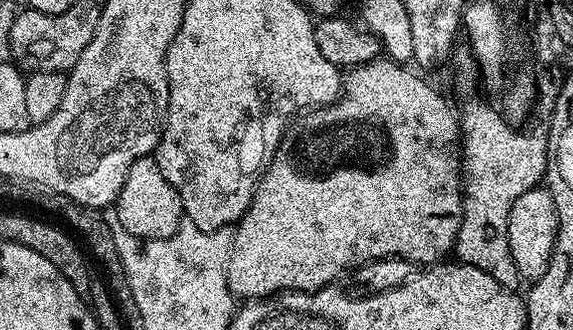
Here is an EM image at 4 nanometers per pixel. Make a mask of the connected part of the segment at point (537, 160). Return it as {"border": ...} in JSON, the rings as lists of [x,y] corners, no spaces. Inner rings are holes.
{"border":[[[473,100],[459,112],[465,201],[455,256],[460,263],[470,264],[491,274],[491,278],[495,278],[500,284],[513,286],[518,283],[519,277],[515,270],[515,258],[511,258],[511,242],[507,234],[511,206],[515,198],[542,183],[551,160],[549,137],[544,123],[520,132],[517,129],[520,127],[504,119],[502,113],[494,108]]]}

